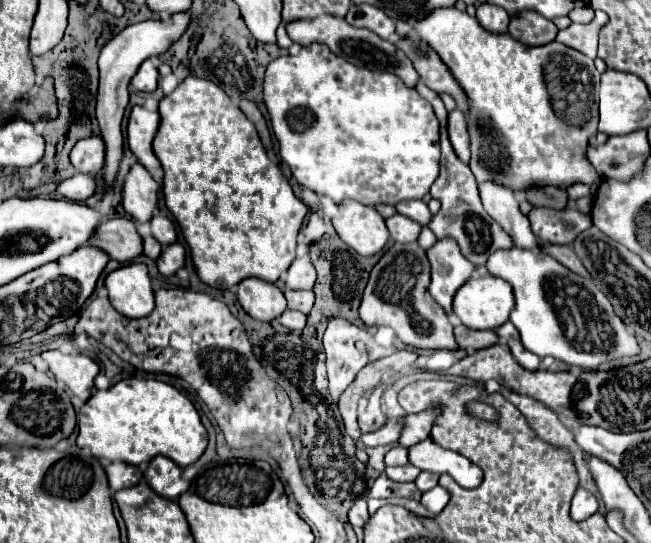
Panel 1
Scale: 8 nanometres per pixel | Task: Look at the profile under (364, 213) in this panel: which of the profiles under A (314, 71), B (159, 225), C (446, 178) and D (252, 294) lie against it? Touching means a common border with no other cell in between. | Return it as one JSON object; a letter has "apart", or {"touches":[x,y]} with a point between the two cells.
{"A":{"touches":[356,201]},"B":"apart","C":"apart","D":"apart"}

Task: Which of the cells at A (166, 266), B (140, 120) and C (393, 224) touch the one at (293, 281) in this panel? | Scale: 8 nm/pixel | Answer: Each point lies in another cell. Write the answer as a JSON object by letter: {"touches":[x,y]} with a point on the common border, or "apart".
{"A":"apart","B":"apart","C":"apart"}

